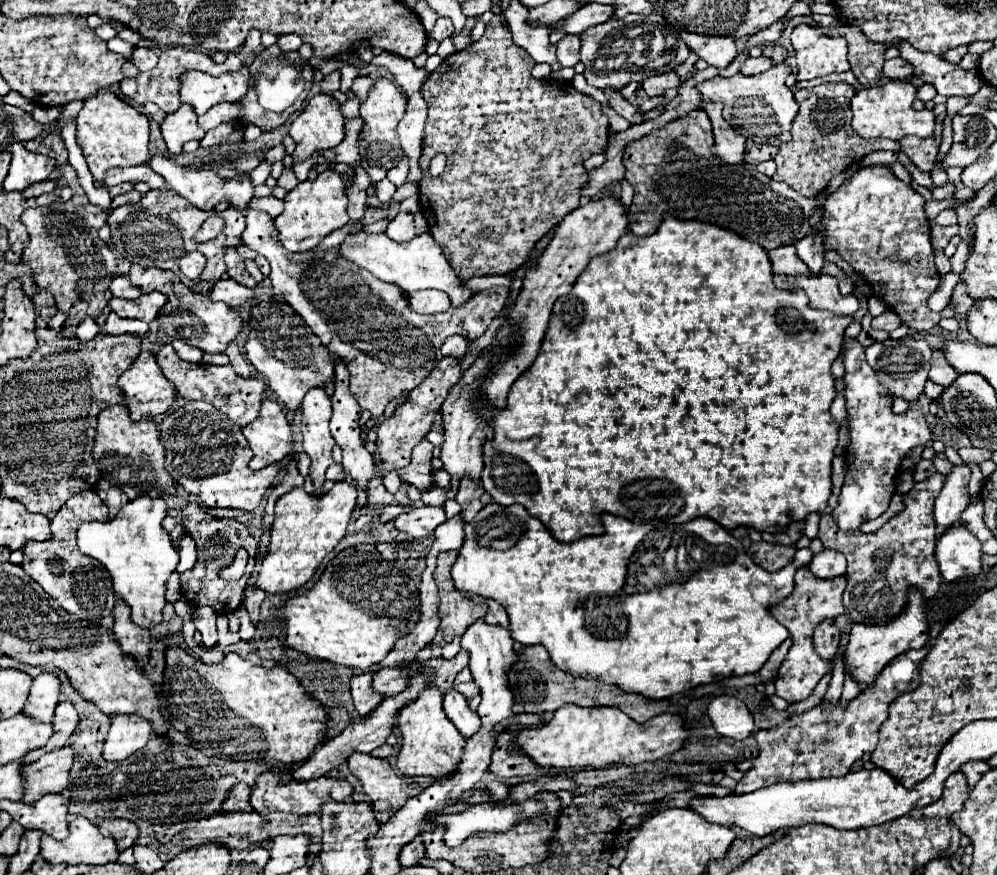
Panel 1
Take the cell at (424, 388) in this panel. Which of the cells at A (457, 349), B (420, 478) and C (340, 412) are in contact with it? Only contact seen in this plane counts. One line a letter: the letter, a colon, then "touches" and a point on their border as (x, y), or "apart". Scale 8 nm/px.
A: touches (452, 357)
B: touches (410, 455)
C: touches (373, 471)

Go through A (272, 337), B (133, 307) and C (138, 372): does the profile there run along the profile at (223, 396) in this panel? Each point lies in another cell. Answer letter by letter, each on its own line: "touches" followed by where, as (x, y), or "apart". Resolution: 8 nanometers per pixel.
A: touches (264, 380)
B: apart
C: touches (164, 374)

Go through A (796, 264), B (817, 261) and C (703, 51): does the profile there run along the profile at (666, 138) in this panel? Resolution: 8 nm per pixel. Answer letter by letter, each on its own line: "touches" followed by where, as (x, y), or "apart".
A: touches (780, 246)
B: touches (802, 238)
C: apart

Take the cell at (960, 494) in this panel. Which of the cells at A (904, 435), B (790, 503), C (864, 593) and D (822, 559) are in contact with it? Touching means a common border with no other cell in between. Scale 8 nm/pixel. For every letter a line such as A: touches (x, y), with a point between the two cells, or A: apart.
A: apart
B: apart
C: touches (933, 507)
D: apart

